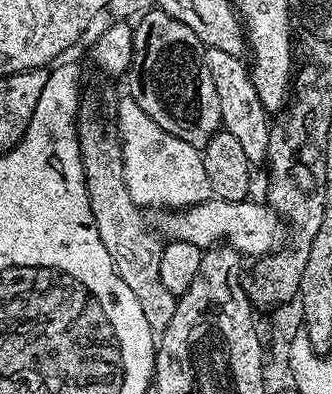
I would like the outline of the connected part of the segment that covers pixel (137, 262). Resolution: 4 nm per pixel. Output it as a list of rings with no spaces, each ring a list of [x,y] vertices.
[[[94,84],[90,89],[81,93],[78,101],[78,145],[80,158],[84,166],[84,182],[88,194],[88,206],[92,206],[92,218],[96,218],[96,230],[100,234],[100,242],[108,250],[120,278],[124,278],[128,290],[136,294],[136,302],[140,302],[140,311],[144,314],[148,326],[156,334],[166,329],[172,322],[172,314],[176,314],[178,297],[167,290],[164,282],[160,282],[160,254],[163,241],[146,225],[142,218],[143,209],[132,202],[132,194],[128,194],[128,186],[124,182],[124,162],[122,161],[122,140],[118,137],[118,101],[119,93],[114,93],[110,84]]]

